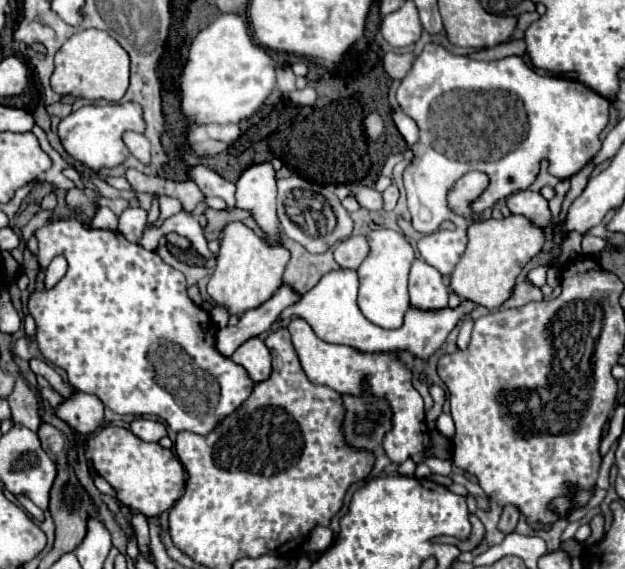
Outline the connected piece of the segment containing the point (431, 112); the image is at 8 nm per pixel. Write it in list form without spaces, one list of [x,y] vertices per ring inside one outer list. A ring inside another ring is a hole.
[[[435,43],[425,45],[421,55],[415,59],[411,71],[405,75],[397,89],[397,101],[401,109],[419,127],[419,141],[409,147],[413,151],[413,161],[403,173],[411,221],[417,231],[433,231],[435,235],[439,235],[437,239],[423,237],[427,249],[421,253],[421,257],[429,265],[439,269],[445,279],[451,275],[465,251],[467,227],[475,223],[475,219],[455,215],[447,207],[447,195],[451,187],[455,187],[455,183],[467,171],[483,171],[491,179],[487,191],[483,191],[483,195],[479,195],[479,199],[471,203],[471,211],[479,215],[485,209],[493,207],[495,201],[505,199],[515,191],[527,189],[535,181],[539,173],[539,163],[543,159],[549,161],[551,175],[559,179],[569,179],[571,175],[575,175],[585,163],[589,163],[599,153],[599,133],[609,123],[609,101],[599,93],[591,91],[591,87],[581,85],[579,81],[539,75],[517,55],[503,57],[497,61],[473,61],[461,55],[453,55]],[[445,221],[451,221],[455,225],[455,231],[451,231],[451,235],[439,233],[439,227]]]

